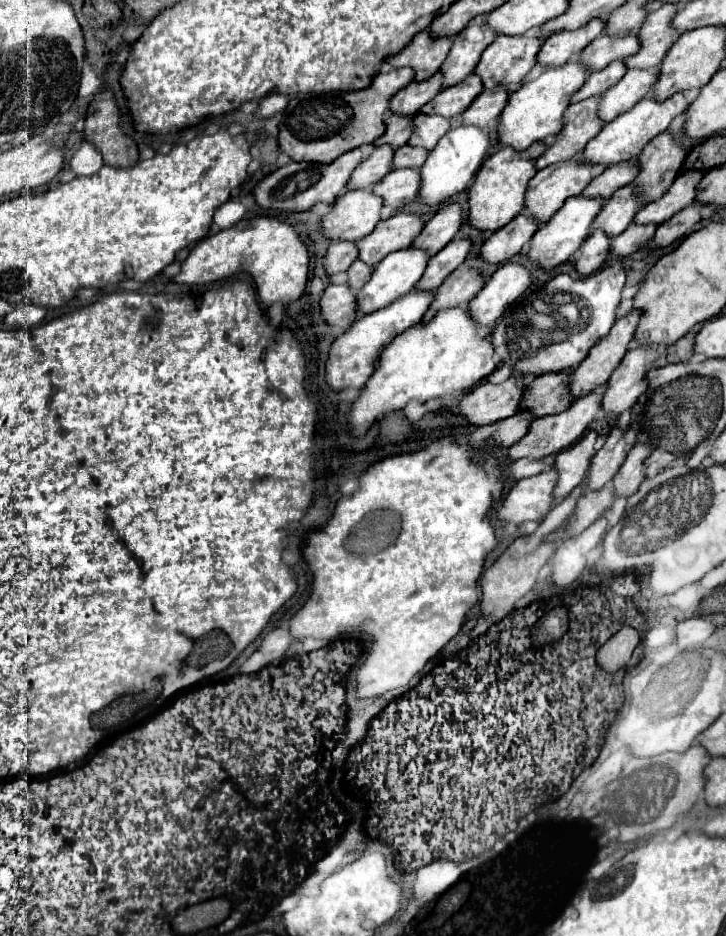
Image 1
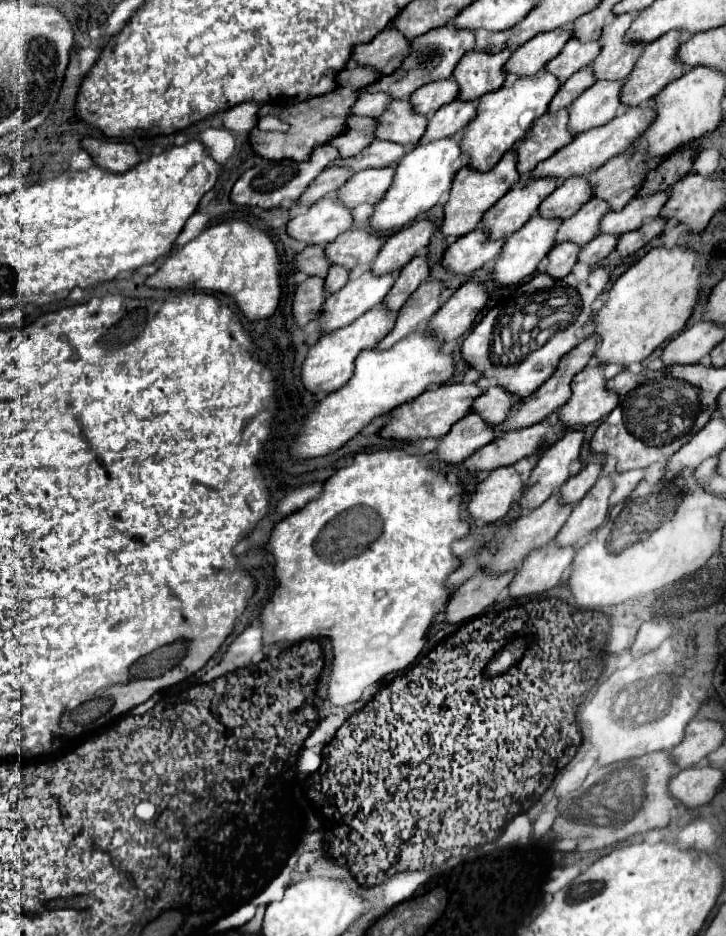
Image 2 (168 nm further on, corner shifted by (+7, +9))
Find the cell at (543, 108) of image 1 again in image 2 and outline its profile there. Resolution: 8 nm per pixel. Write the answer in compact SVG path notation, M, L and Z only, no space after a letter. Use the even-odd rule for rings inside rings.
M540 70L534 76L518 78L512 86L502 86L500 90L482 96L478 100L478 116L474 118L474 124L468 124L464 130L462 152L470 156L468 164L478 164L478 168L492 168L504 152L508 152L530 132L534 120L546 112L558 88L560 80L554 74Z

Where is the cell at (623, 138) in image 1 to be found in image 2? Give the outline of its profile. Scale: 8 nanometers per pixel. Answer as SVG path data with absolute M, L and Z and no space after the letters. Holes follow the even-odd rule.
M646 104L646 106L628 106L626 112L622 116L612 118L610 122L586 130L578 136L574 136L574 140L570 144L566 144L566 148L560 148L554 156L550 156L550 160L544 160L540 166L536 166L536 170L532 172L532 176L556 176L556 178L570 178L570 176L590 176L594 170L598 170L602 164L606 164L612 156L628 150L638 136L642 136L642 132L646 132L646 128L652 124L652 120L656 118L654 106Z

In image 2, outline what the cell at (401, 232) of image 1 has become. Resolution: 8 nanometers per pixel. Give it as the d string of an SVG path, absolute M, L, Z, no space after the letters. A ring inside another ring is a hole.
M362 228L346 230L326 246L326 254L334 264L342 264L352 270L356 266L372 264L384 242L386 242L384 234L366 232Z

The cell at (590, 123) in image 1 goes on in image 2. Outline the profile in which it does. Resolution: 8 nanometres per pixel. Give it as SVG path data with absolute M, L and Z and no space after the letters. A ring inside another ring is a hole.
M568 110L546 112L534 122L532 132L526 134L522 142L514 148L518 152L518 172L520 176L530 176L530 172L550 158L556 150L564 148L574 140L574 134L568 128Z

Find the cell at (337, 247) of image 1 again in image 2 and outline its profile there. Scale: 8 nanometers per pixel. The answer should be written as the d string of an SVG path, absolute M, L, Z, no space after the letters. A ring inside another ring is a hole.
M316 244L316 246L306 246L298 256L296 256L296 268L304 274L310 274L310 276L326 276L332 262L330 258L326 256L324 252L326 246L322 244Z

